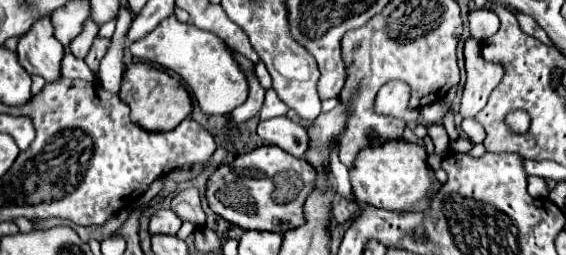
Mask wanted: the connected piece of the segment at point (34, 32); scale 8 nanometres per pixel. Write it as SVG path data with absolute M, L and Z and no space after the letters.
M50 17L34 21L30 31L18 39L18 59L30 75L42 75L46 81L60 79L62 57L64 47L54 37Z

